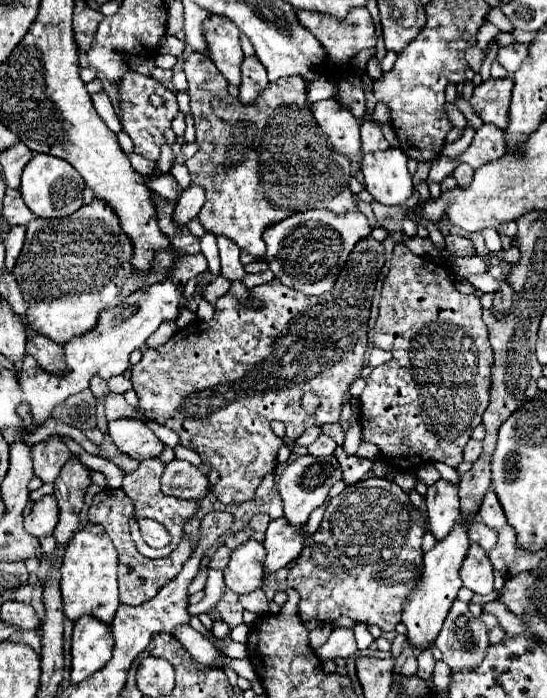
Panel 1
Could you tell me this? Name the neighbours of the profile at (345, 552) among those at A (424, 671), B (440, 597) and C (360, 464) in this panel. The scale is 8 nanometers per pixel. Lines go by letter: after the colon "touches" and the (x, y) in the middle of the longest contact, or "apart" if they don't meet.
A: apart
B: touches (411, 588)
C: touches (355, 482)

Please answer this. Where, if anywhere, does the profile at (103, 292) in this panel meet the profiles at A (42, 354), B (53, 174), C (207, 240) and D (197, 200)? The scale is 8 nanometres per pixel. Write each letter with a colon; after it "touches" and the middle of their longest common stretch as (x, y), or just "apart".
A: touches (49, 338)
B: touches (59, 217)
C: touches (199, 245)
D: touches (173, 216)

